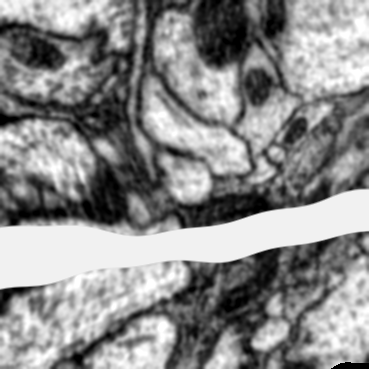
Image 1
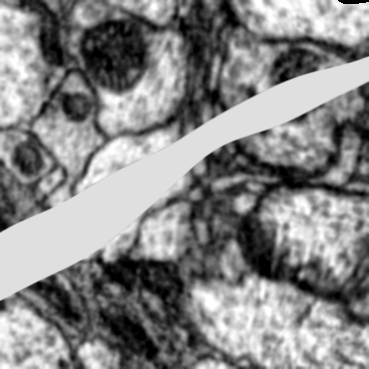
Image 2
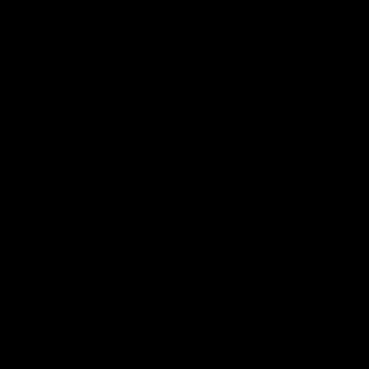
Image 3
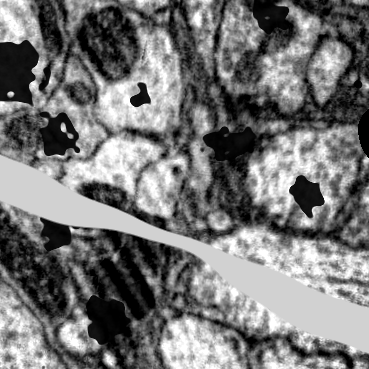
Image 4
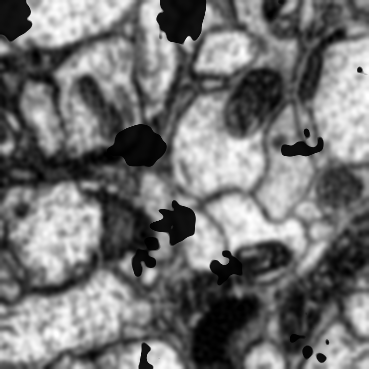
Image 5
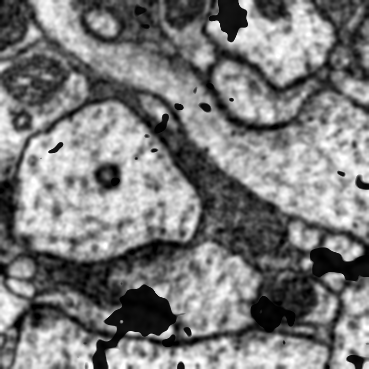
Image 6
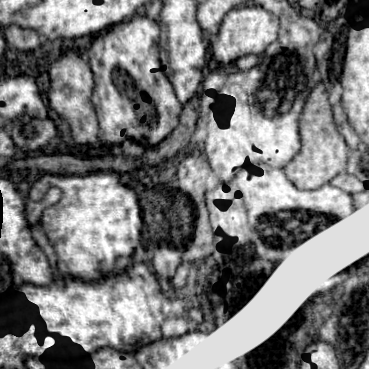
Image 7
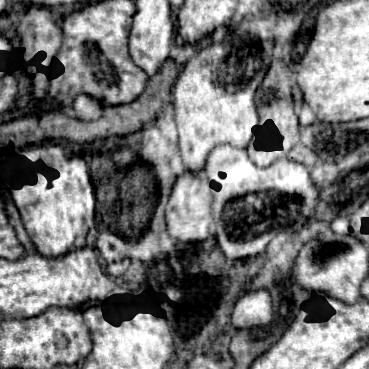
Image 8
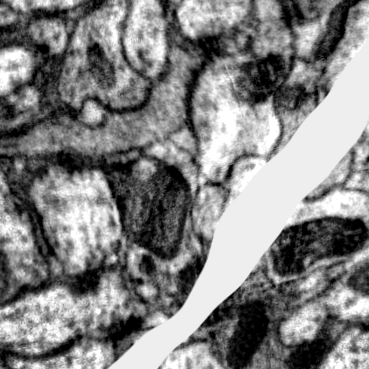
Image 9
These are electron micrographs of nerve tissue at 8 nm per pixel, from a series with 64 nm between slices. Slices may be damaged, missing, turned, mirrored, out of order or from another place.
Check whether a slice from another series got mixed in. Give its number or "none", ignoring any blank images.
6

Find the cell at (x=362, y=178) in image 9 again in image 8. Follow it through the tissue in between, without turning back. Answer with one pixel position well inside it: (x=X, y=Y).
(x=300, y=155)

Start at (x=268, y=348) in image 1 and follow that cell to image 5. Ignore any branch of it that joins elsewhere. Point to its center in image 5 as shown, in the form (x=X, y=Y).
(x=264, y=363)

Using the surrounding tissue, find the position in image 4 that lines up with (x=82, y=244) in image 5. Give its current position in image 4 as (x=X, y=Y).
(x=273, y=198)

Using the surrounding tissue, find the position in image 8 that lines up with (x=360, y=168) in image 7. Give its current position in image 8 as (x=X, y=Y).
(x=311, y=144)

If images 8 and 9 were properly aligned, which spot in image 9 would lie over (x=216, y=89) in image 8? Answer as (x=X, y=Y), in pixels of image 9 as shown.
(x=239, y=99)

